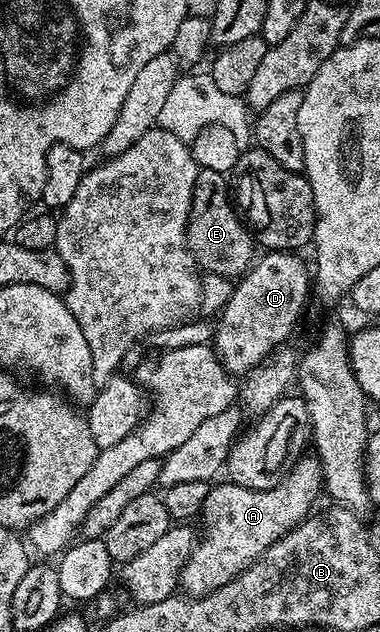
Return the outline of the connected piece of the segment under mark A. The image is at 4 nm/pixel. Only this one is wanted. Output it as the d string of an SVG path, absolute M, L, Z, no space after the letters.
M303 458L297 460L289 474L285 476L274 488L268 490L252 490L239 484L223 482L215 483L210 489L208 498L202 507L200 523L203 524L200 539L195 543L188 562L182 567L182 578L180 588L185 595L193 598L195 596L207 596L212 590L220 590L220 586L228 586L232 578L241 576L248 566L252 566L280 538L284 538L293 528L298 527L303 520L311 515L314 503L324 492L322 482L322 463L317 458Z

